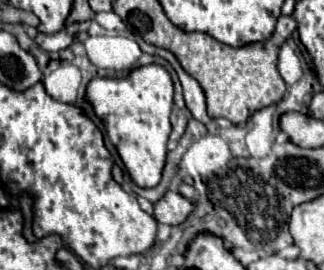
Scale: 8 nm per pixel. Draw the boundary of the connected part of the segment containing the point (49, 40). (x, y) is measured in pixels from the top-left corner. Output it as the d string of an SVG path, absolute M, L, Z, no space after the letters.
M64 29L58 31L56 35L42 35L42 33L38 33L34 41L36 41L44 51L62 51L62 49L68 49L68 47L74 43L74 39L72 39Z

